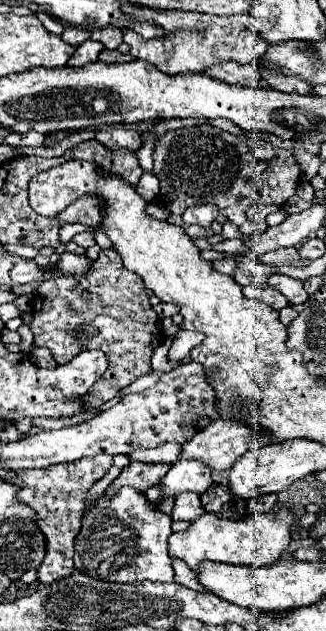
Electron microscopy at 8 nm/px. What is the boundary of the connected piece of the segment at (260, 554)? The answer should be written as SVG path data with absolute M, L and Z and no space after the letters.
M280 507L276 513L268 515L248 515L246 521L226 521L204 513L190 529L182 533L172 533L168 537L170 557L182 559L194 573L198 573L202 561L218 561L230 565L248 565L248 567L266 567L276 563L290 545L290 529L294 525L294 515L290 509Z

